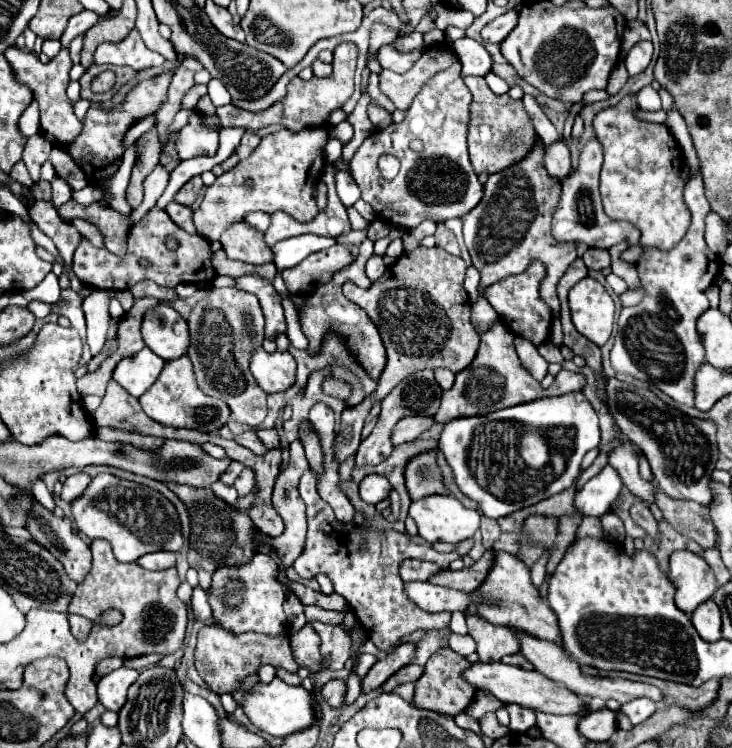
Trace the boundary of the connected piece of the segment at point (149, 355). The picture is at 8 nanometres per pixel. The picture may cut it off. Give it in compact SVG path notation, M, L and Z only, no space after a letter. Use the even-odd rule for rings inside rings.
M142 348L138 354L124 358L116 370L114 370L114 380L128 390L132 396L140 398L160 376L164 366L164 360L156 356L152 350Z

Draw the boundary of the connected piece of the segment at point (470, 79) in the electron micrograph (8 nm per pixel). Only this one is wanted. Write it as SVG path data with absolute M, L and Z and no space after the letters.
M466 76L464 84L472 92L472 114L470 114L470 126L468 126L468 148L470 148L470 160L480 174L486 170L488 174L500 172L518 160L522 160L532 144L536 142L534 126L522 106L522 102L512 100L510 96L496 96L484 78L480 76Z

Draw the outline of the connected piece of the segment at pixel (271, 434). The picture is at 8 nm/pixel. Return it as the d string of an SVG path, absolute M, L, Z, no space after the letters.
M268 428L268 430L256 430L256 436L258 436L258 440L268 448L268 450L272 450L272 448L280 448L280 436L278 436L278 432L276 432L276 428Z

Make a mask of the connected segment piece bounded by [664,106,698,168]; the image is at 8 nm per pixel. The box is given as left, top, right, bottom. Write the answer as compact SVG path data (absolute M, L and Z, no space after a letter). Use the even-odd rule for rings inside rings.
M672 106L670 110L666 110L666 122L664 124L668 126L668 130L676 138L676 142L682 146L684 156L686 156L686 164L698 168L698 158L696 158L692 140L690 140L690 134L686 130L686 122L684 122L684 118L680 118L680 112L678 112L676 106Z

